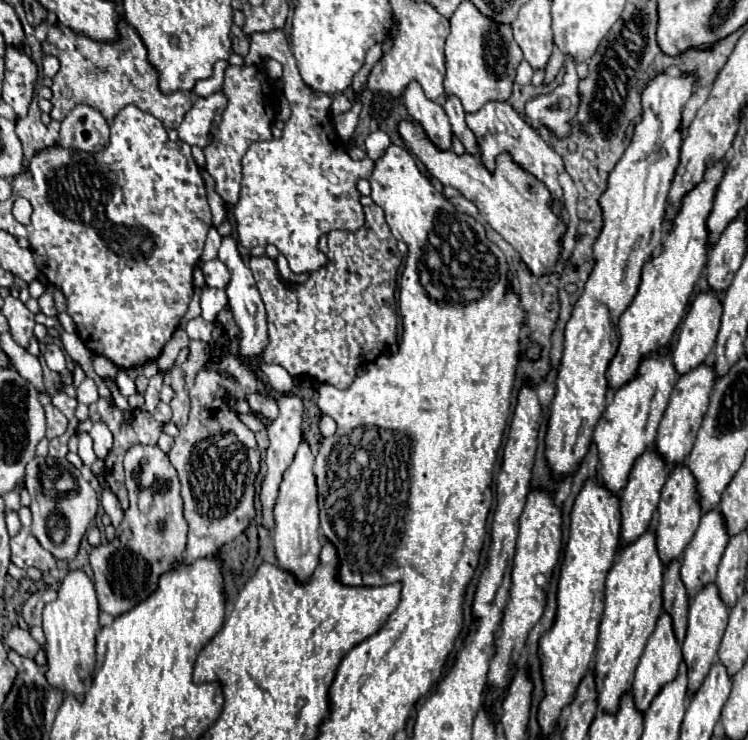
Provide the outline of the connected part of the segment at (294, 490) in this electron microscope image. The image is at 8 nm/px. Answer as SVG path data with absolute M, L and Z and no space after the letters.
M306 440L300 442L290 468L286 468L278 500L274 502L274 548L278 564L284 570L290 570L300 582L308 580L318 564L318 554L322 548L320 528L318 528L318 488L316 476L312 472L314 454Z

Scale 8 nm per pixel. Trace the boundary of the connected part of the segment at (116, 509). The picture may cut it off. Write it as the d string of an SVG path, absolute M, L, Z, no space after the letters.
M104 488L102 498L100 498L100 504L102 504L104 512L110 516L112 526L116 528L122 522L122 508L120 508L120 502L118 502L118 498L114 496L114 492L110 488Z

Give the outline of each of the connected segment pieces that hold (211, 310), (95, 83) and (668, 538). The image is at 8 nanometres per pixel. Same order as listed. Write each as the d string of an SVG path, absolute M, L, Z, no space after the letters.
M204 288L202 292L202 298L200 298L200 306L202 306L202 318L206 322L214 322L216 314L228 306L228 300L226 300L226 292L224 290L218 290L218 288Z
M120 20L118 32L120 32L118 42L108 44L108 42L94 42L84 34L72 32L62 24L50 26L48 38L42 42L42 50L44 54L52 54L60 60L60 70L52 78L54 108L50 116L56 120L64 120L74 106L90 104L108 120L108 124L112 124L114 116L124 106L134 104L142 112L148 112L154 118L158 118L166 130L178 128L184 114L192 108L192 94L182 90L164 94L158 88L158 72L150 64L146 46L142 44L142 38L138 36L136 28L126 24L126 20Z
M678 466L668 474L668 480L662 488L662 498L658 504L658 526L654 528L658 556L664 564L670 564L672 560L678 560L682 556L684 548L688 546L698 528L698 522L700 522L700 502L696 494L696 480L686 466Z

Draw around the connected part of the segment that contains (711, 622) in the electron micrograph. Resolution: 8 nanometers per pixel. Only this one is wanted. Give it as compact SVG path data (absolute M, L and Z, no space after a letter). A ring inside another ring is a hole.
M716 584L704 586L702 592L690 604L688 632L682 644L682 658L684 658L684 664L688 666L688 694L690 696L698 690L698 684L702 684L702 680L706 678L706 672L710 672L710 664L718 660L718 648L724 636L726 624L728 624L728 608L724 606Z

